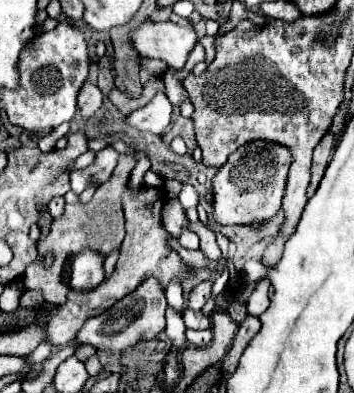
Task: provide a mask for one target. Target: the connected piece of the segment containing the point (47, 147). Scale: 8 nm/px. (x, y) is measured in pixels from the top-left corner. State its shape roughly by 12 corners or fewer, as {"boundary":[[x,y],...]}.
{"boundary":[[69,123],[59,125],[49,135],[41,137],[37,147],[43,153],[55,149],[57,139],[67,135]]}

